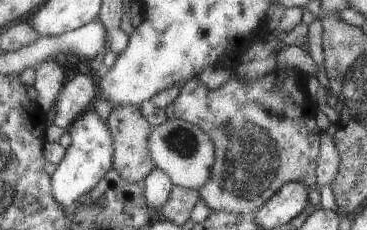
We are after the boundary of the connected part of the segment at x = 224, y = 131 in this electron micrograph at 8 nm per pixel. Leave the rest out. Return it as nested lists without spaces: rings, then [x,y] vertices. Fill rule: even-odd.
[[[276,66],[269,74],[254,80],[230,77],[220,88],[211,90],[198,78],[185,82],[176,98],[165,108],[168,119],[180,119],[206,132],[212,140],[214,162],[209,179],[198,188],[202,202],[210,210],[224,210],[242,214],[255,212],[276,194],[278,188],[290,182],[302,182],[314,187],[316,178],[316,156],[320,151],[320,132],[314,124],[316,106],[298,84],[296,70]]]

